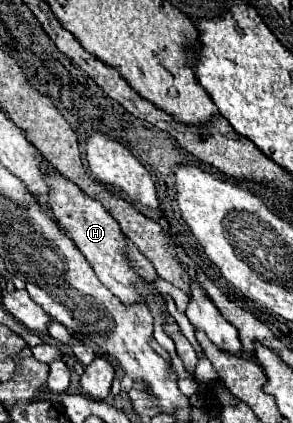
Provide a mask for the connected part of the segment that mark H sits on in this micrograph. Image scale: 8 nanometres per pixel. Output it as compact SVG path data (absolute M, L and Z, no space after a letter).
M41 161L41 173L45 177L45 183L49 185L47 205L49 205L49 211L53 213L53 219L59 223L59 227L69 235L69 239L77 245L77 249L91 263L99 281L113 295L117 295L123 303L143 301L141 295L137 295L137 291L133 287L133 283L137 283L139 277L127 265L127 259L123 255L123 247L125 247L127 237L121 233L119 223L105 211L105 207L99 201L93 201L77 185L73 185L69 179L61 177L47 161Z

